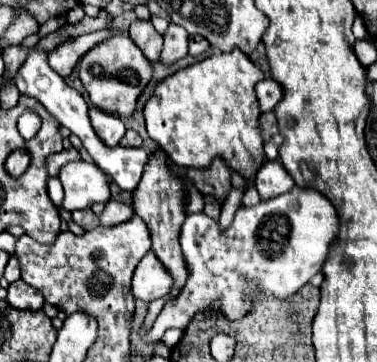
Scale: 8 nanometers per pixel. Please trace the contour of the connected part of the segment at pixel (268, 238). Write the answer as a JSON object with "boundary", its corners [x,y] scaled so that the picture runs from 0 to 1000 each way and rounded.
{"boundary":[[[788,511],[676,572],[639,572],[602,638],[586,638],[576,610],[544,588],[501,594],[480,633],[480,682],[507,760],[480,815],[432,848],[382,950],[411,950],[448,903],[491,909],[512,865],[544,848],[586,854],[602,881],[639,881],[666,843],[671,798],[740,826],[788,809],[851,749],[878,671],[894,660],[889,627],[899,627],[899,605],[873,550]]]}

